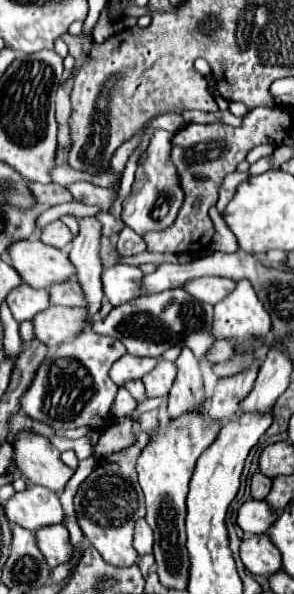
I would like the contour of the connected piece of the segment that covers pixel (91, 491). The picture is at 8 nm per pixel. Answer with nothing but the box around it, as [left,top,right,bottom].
[74,427,148,567]

